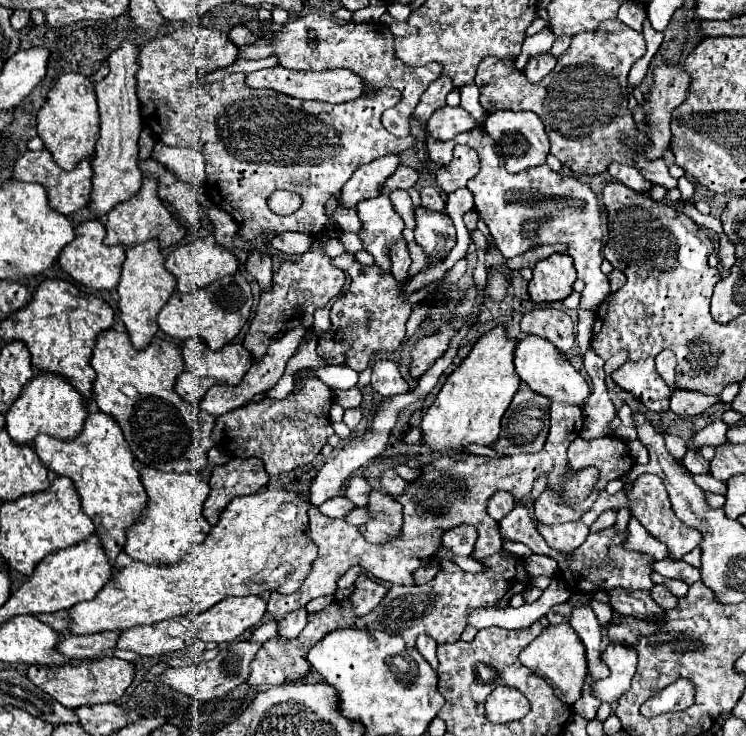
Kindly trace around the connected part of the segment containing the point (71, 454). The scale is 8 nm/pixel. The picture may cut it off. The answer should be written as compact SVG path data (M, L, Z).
M104 412L90 414L84 422L82 434L72 442L62 442L46 434L36 436L34 450L44 466L58 476L68 476L80 496L82 510L92 518L96 534L108 556L108 562L118 568L116 558L124 550L128 528L144 516L146 490L140 482L136 460L124 440L120 426Z

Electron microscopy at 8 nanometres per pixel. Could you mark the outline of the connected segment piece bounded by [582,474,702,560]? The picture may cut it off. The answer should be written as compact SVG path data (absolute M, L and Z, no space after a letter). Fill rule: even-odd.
M642 474L640 478L636 478L636 480L634 480L634 488L630 490L630 494L626 494L624 490L618 492L618 494L608 494L606 490L602 490L600 496L598 496L598 500L594 502L594 506L592 506L590 510L586 510L586 514L582 514L582 522L584 522L586 526L592 526L594 520L596 520L602 512L606 512L608 508L622 508L622 506L628 506L628 508L630 508L630 514L634 514L634 516L640 520L640 524L642 524L656 540L660 540L660 542L664 542L664 544L668 546L672 560L682 560L682 556L688 554L692 548L696 548L696 546L700 544L700 540L702 540L702 534L700 534L698 530L688 528L686 524L678 522L678 518L676 518L676 514L674 514L674 510L672 510L672 506L670 506L670 500L668 500L664 482L662 482L658 476L654 476L654 474Z

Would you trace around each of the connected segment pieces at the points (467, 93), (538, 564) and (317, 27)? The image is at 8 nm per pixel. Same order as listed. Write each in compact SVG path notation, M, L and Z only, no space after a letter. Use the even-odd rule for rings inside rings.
M470 82L470 84L466 84L466 86L462 86L460 90L460 96L462 96L462 108L464 110L468 110L472 116L474 116L474 120L478 120L478 122L484 122L486 120L486 110L480 106L480 102L478 102L478 96L480 96L480 92L478 92L478 86L474 86L474 82Z
M530 554L524 560L526 572L530 574L530 578L536 578L540 574L552 578L556 574L556 560L552 560L550 556L542 556L542 554Z
M306 14L292 22L286 22L280 30L274 32L274 38L258 38L254 44L240 46L238 50L238 58L244 60L258 60L274 54L278 56L278 64L290 70L348 68L362 78L366 90L378 90L384 86L400 90L402 100L398 102L398 106L392 106L384 114L384 128L394 136L410 134L410 112L416 108L420 96L426 92L430 82L434 82L442 74L442 66L438 66L438 62L410 68L400 58L396 58L392 34L388 32L388 28L382 28L380 22L340 22L324 18L320 14Z

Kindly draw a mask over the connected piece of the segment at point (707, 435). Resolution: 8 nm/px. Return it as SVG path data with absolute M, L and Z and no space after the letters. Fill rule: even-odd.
M718 418L718 420L714 420L710 426L706 426L704 430L696 432L694 444L692 444L690 448L700 448L700 446L708 446L708 444L712 444L712 446L722 444L722 436L726 434L726 430L728 430L728 428L724 428L722 422L720 422L720 418Z

